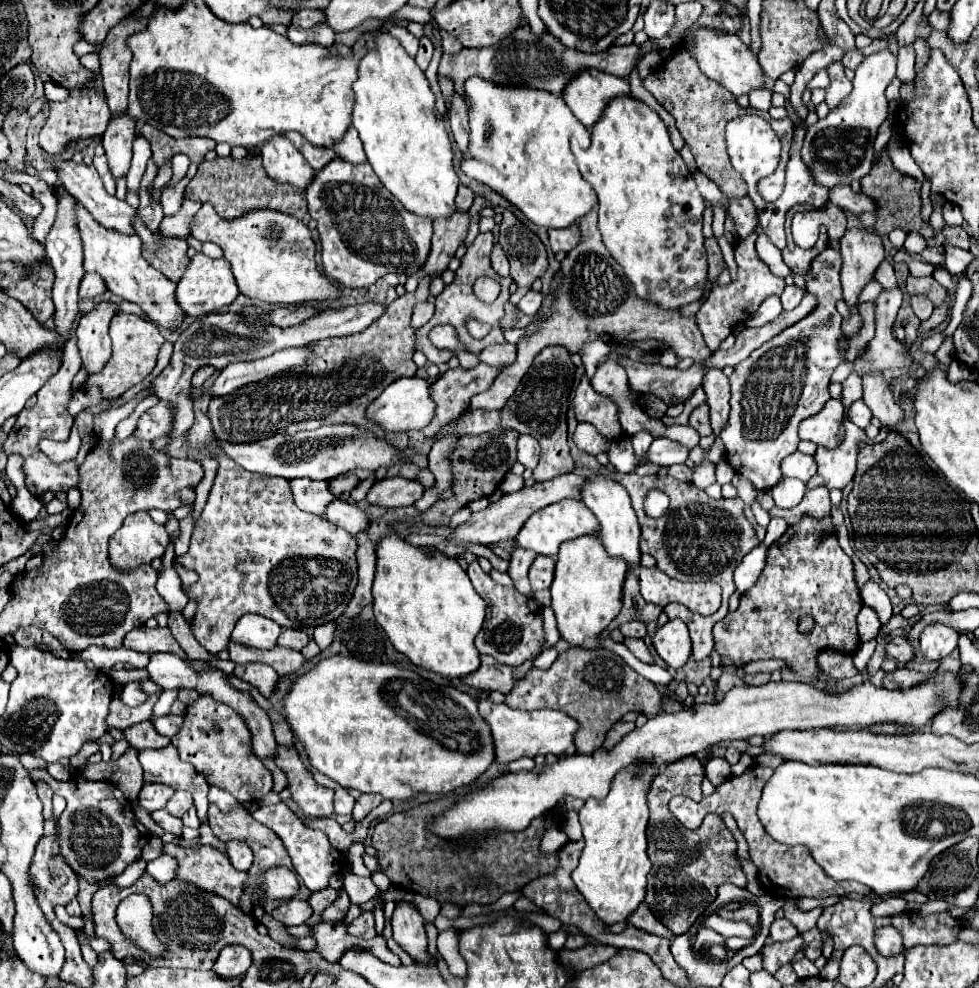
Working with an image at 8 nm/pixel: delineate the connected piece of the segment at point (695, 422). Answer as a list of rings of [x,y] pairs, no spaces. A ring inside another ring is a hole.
[[[700,404],[692,414],[690,414],[690,426],[700,434],[700,436],[708,436],[712,434],[710,428],[710,412],[708,412],[708,404]]]

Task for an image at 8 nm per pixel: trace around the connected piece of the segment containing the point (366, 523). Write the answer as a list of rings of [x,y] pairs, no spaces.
[[[344,500],[332,502],[332,506],[328,506],[326,510],[326,518],[352,536],[370,528],[370,518],[366,516],[366,512],[360,510],[356,504],[348,504]]]

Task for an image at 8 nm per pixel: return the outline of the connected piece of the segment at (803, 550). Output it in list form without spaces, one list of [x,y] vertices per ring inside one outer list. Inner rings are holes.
[[[804,516],[800,524],[790,526],[784,536],[776,542],[776,546],[768,548],[768,562],[758,578],[756,586],[750,588],[750,592],[744,592],[740,598],[740,606],[736,612],[728,612],[720,622],[714,624],[714,644],[720,656],[730,656],[736,666],[744,666],[752,660],[768,660],[768,658],[780,658],[784,660],[798,676],[804,676],[806,680],[816,682],[818,680],[818,652],[822,650],[836,650],[842,654],[854,654],[854,648],[860,646],[860,638],[856,632],[856,616],[862,608],[860,590],[854,582],[854,566],[850,556],[840,548],[836,536],[824,534],[830,532],[830,516],[824,520],[814,520],[810,516]],[[802,616],[814,618],[814,628],[808,634],[802,634],[798,630],[798,622]]]

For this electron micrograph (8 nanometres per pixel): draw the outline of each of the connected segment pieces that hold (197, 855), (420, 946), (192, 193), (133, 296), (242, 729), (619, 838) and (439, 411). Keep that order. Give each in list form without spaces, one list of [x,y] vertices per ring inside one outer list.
[[[168,844],[168,854],[176,856],[178,862],[180,862],[180,868],[178,868],[178,874],[176,878],[184,878],[184,880],[190,880],[190,882],[196,882],[200,888],[204,890],[212,890],[220,896],[224,896],[226,900],[230,900],[234,906],[238,906],[240,902],[240,894],[244,890],[244,880],[246,880],[246,872],[238,872],[228,856],[220,850],[216,850],[214,846],[206,846],[206,844],[190,844],[190,846],[174,846],[174,844]]]
[[[398,902],[392,914],[392,932],[394,940],[412,956],[418,958],[418,964],[428,964],[428,950],[426,950],[426,932],[424,932],[424,918],[420,912],[408,904]]]
[[[250,154],[242,160],[236,160],[232,156],[228,158],[216,158],[212,162],[202,162],[198,166],[196,176],[186,184],[184,198],[196,200],[196,202],[208,202],[214,206],[220,218],[224,220],[236,220],[252,210],[258,208],[270,208],[284,214],[290,214],[298,220],[306,216],[306,198],[300,194],[300,190],[292,190],[292,186],[280,186],[278,182],[270,182],[268,174],[264,174],[262,162],[258,154]]]
[[[76,206],[76,216],[80,222],[80,234],[82,234],[82,242],[84,242],[84,270],[86,272],[98,272],[108,290],[116,296],[120,296],[126,302],[134,302],[142,308],[142,312],[156,322],[158,326],[166,328],[166,330],[178,330],[186,318],[184,310],[178,306],[178,300],[174,296],[176,292],[176,282],[168,280],[160,270],[152,268],[150,262],[146,262],[142,258],[140,252],[140,238],[128,238],[110,230],[104,230],[104,226],[100,226],[92,214],[88,214],[88,210],[84,210],[84,206]]]
[[[200,696],[194,704],[188,706],[186,722],[184,722],[182,730],[172,738],[172,744],[178,748],[180,758],[184,762],[192,764],[196,770],[200,770],[200,774],[206,776],[210,786],[218,786],[218,788],[230,792],[242,804],[260,800],[264,794],[268,794],[272,790],[272,774],[264,768],[260,758],[254,756],[254,752],[252,752],[252,734],[250,734],[248,726],[244,726],[244,720],[230,706],[224,706],[224,704],[212,702],[212,698]]]
[[[632,764],[622,770],[610,786],[606,798],[590,798],[580,810],[580,824],[584,834],[584,850],[572,880],[596,916],[604,924],[626,922],[628,916],[644,902],[650,860],[646,854],[646,824],[648,804],[646,794],[656,770],[646,764]]]
[[[476,366],[472,370],[464,368],[454,368],[442,374],[438,380],[430,384],[430,398],[436,404],[436,412],[432,422],[422,428],[424,436],[436,434],[444,422],[452,422],[452,418],[458,418],[468,410],[468,402],[474,394],[480,394],[488,390],[492,384],[492,378],[500,370],[492,370],[490,366]]]

